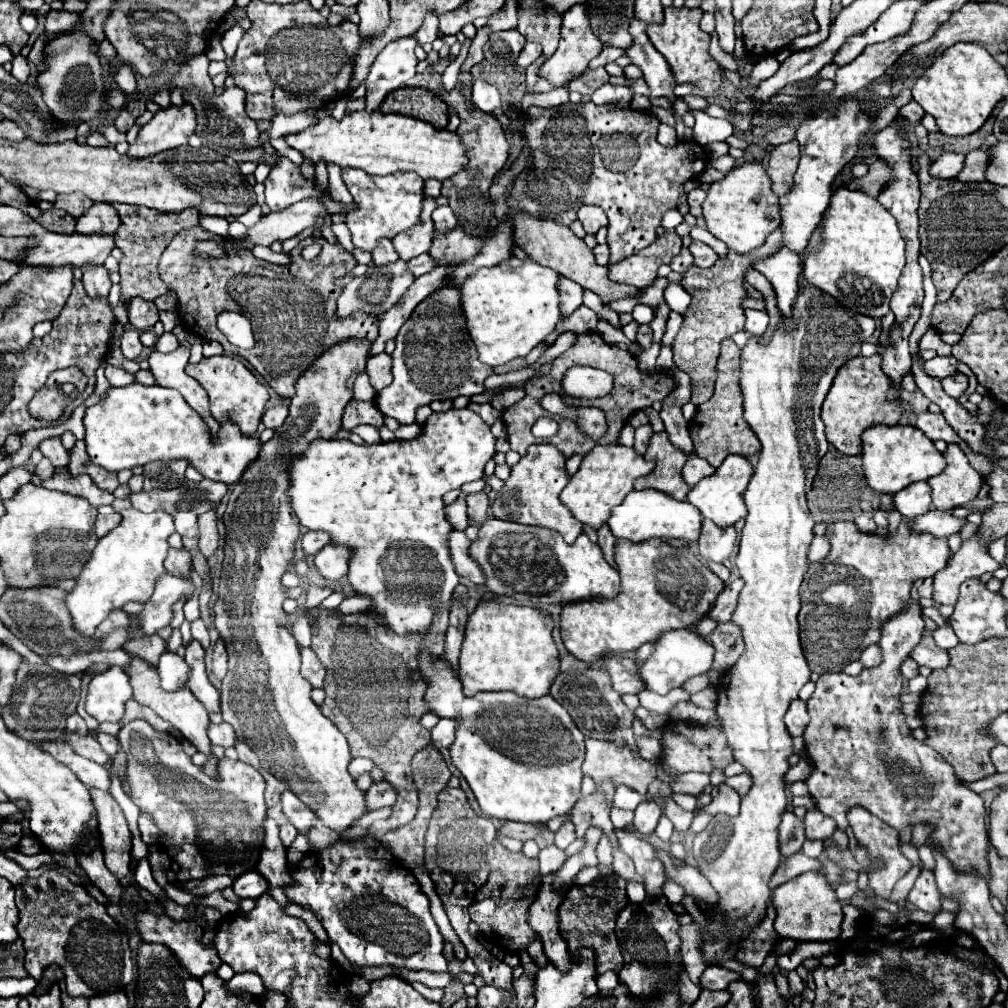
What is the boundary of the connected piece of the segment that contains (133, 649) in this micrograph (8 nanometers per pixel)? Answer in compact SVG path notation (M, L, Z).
M158 634L136 636L124 644L124 650L132 656L140 656L140 660L148 660L148 664L154 664L152 668L156 668L160 654L166 650L166 642Z

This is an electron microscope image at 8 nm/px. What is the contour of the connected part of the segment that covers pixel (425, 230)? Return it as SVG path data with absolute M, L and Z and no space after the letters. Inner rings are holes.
M425 196L420 215L420 228L400 232L392 239L393 246L402 260L410 260L414 256L420 256L420 254L428 252L428 248L432 246L434 226L432 226L431 215L437 207L435 198Z

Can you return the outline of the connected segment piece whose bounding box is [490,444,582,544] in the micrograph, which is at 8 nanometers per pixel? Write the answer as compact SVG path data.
M534 444L528 448L528 454L512 466L512 474L506 480L504 488L498 492L490 512L498 520L510 520L518 524L532 524L556 530L562 538L572 544L582 534L582 524L570 514L570 510L560 502L560 492L568 484L570 476L566 474L564 454L550 444Z

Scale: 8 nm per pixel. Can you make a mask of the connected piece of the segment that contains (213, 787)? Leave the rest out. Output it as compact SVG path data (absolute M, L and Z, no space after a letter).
M134 720L122 726L120 744L128 754L128 784L130 798L148 814L158 832L160 844L168 856L180 866L176 878L180 882L206 878L212 874L228 874L232 878L254 870L262 848L262 820L266 816L262 774L240 762L222 758L220 780L202 772L190 762L180 742L168 732L158 732L144 720Z

